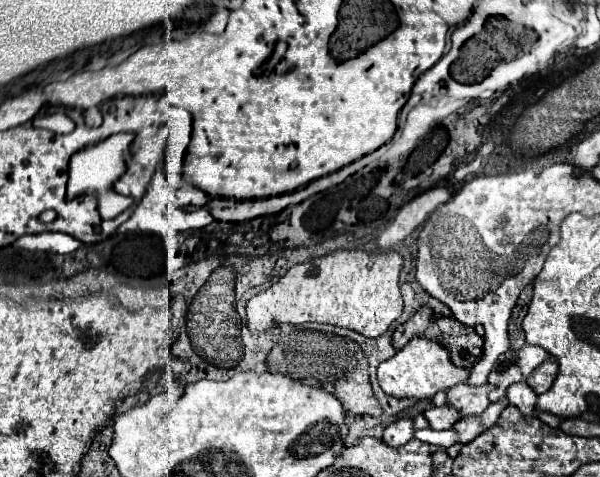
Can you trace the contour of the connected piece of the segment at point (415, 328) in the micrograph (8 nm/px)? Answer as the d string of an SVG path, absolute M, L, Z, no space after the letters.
M421 307L409 321L405 321L403 325L399 325L393 335L391 335L391 343L395 349L401 349L405 343L409 343L415 337L421 337L431 321L431 311L429 307Z

